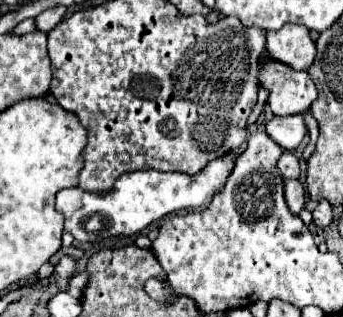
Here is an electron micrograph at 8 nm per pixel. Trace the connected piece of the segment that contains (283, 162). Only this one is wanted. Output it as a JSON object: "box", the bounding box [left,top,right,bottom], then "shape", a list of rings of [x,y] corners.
{"box":[277,151,301,179],"shape":[[[283,151],[283,155],[279,157],[277,167],[279,167],[279,173],[281,173],[283,179],[297,179],[299,173],[301,173],[299,159],[293,153],[289,153],[289,151]]]}

